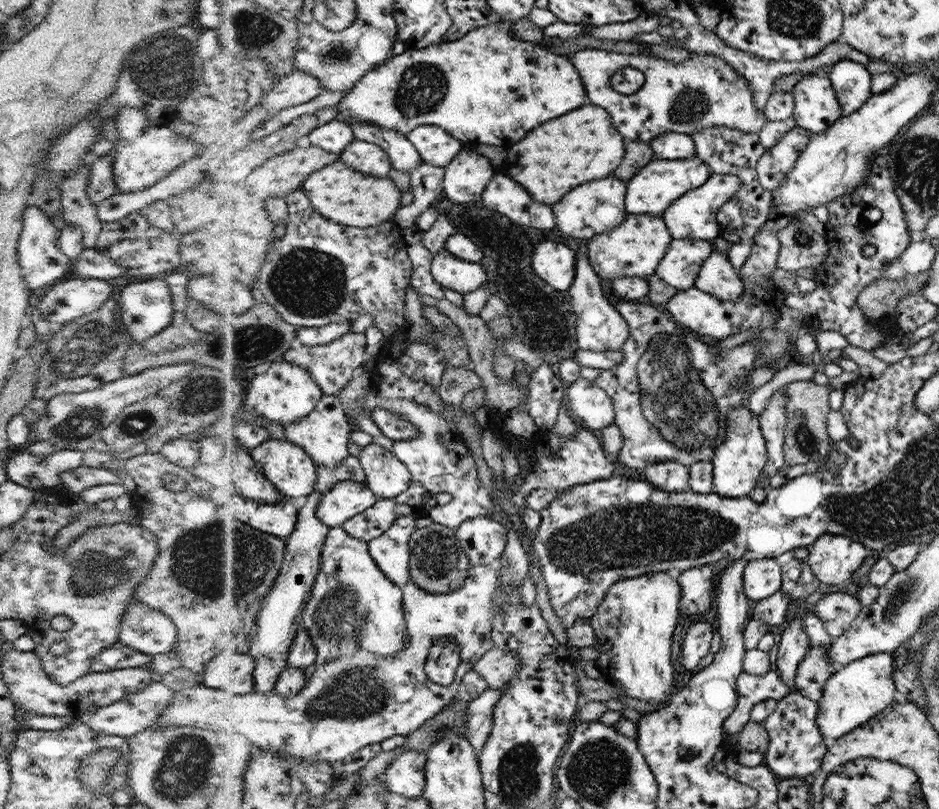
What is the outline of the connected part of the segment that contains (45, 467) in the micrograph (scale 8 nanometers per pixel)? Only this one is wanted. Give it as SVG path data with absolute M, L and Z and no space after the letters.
M74 450L55 451L46 458L34 457L26 452L20 453L7 459L7 480L12 480L27 489L48 489L61 484L60 472L80 467L84 455Z

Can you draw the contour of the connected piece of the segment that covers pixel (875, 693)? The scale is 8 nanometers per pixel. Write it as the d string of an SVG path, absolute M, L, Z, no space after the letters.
M890 653L868 655L835 670L835 674L832 674L832 678L828 679L825 686L817 716L818 729L827 746L894 704L892 672L894 664Z

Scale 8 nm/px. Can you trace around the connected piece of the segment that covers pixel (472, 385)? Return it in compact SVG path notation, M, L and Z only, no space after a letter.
M447 366L447 373L443 377L440 390L442 390L444 402L462 408L466 396L480 387L482 387L481 379L475 374L473 368Z

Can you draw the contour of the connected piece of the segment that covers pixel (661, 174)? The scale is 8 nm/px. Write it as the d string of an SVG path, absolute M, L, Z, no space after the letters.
M698 155L688 159L653 160L634 176L634 180L628 182L628 214L662 215L676 199L692 189L702 187L713 176L711 166Z

